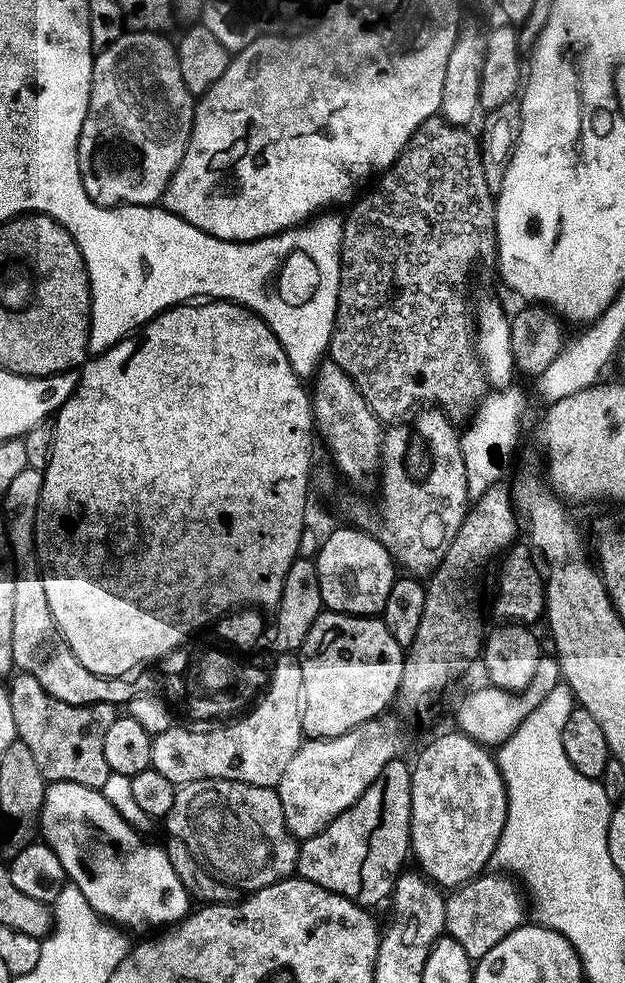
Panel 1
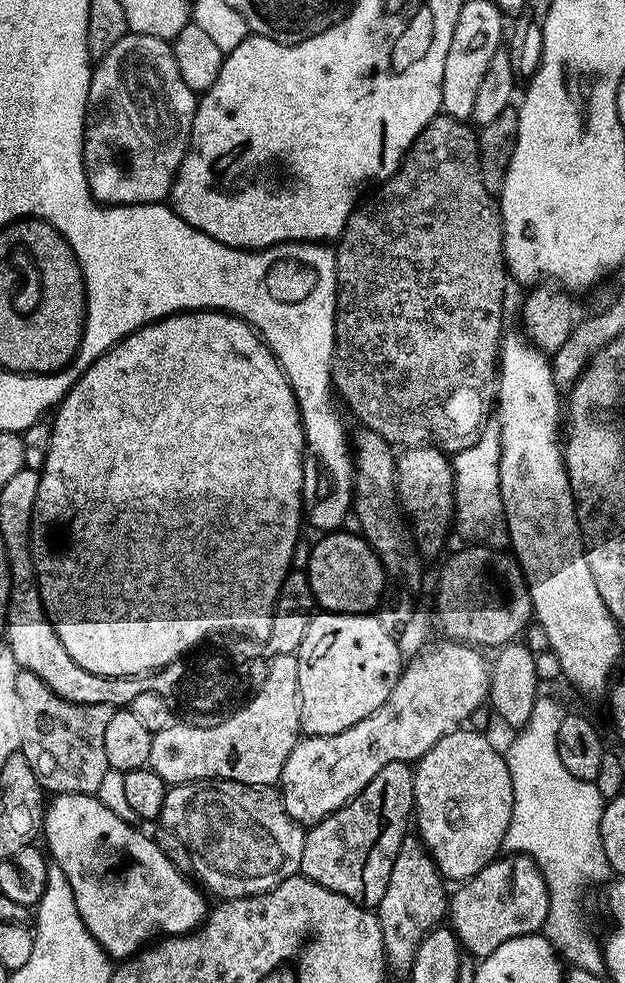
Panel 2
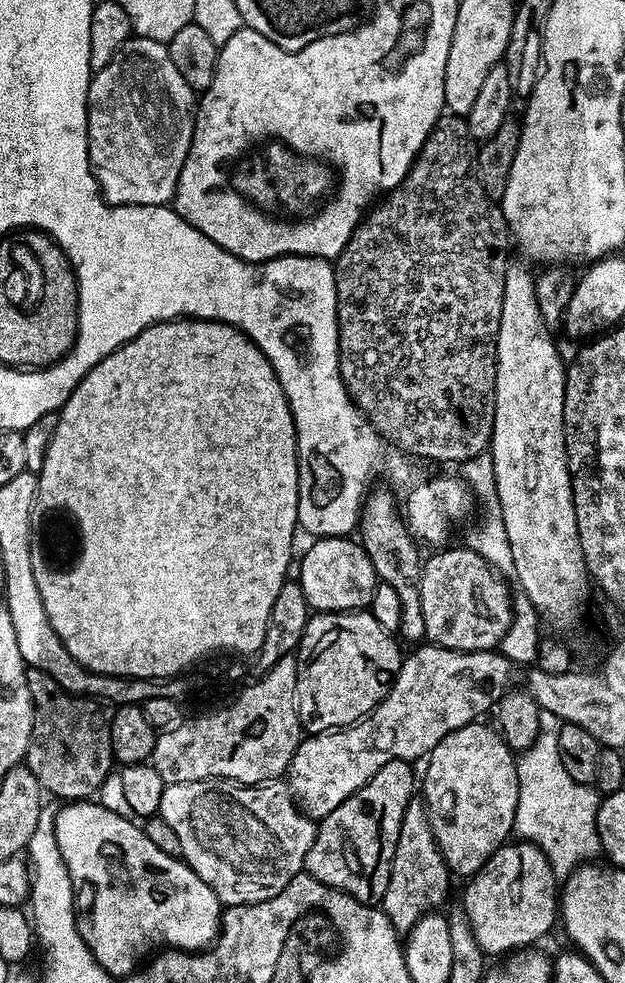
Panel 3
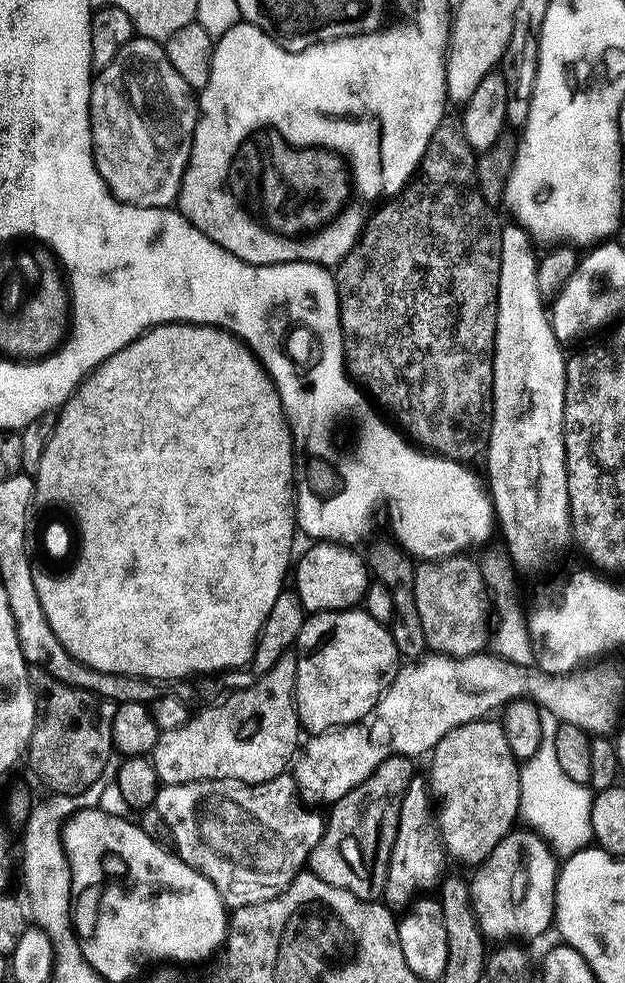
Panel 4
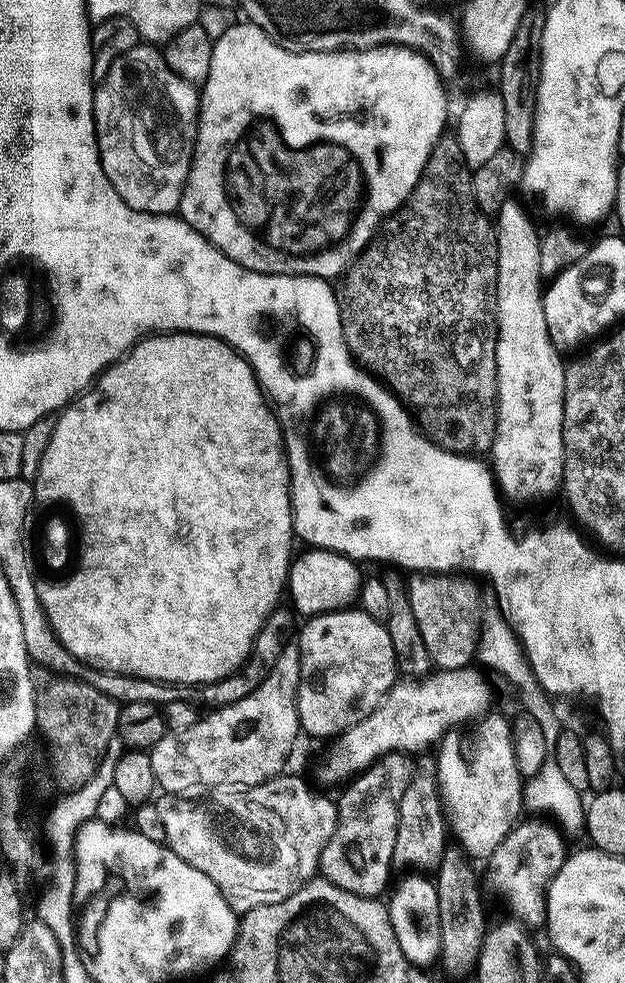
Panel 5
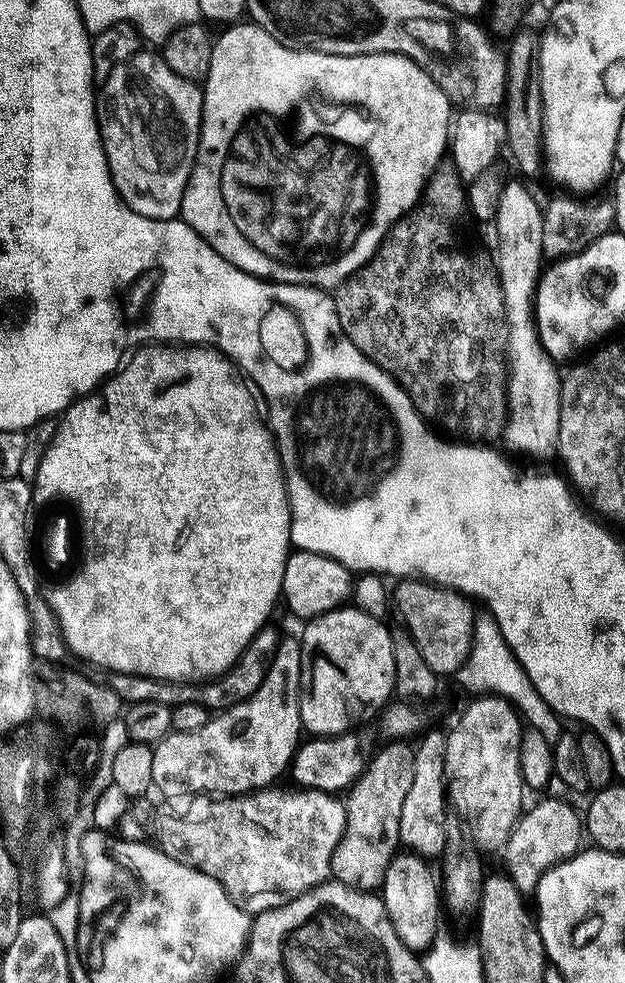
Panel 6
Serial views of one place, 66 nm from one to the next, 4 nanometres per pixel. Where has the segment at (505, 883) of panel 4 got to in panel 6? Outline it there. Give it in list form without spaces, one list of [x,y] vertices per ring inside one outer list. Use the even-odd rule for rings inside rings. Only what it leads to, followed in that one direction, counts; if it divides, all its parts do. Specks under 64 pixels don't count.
[[[540,800],[530,808],[517,820],[502,849],[508,866],[506,874],[518,886],[518,890],[525,894],[535,893],[536,884],[542,874],[549,872],[555,864],[561,864],[581,851],[580,839],[583,841],[586,836],[581,813],[579,816],[566,801]]]

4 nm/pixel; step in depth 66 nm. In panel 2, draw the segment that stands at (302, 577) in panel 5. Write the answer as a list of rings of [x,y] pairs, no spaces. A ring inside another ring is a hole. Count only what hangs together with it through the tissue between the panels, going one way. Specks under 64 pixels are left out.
[[[332,530],[312,544],[306,569],[312,587],[312,599],[321,609],[330,612],[368,614],[379,605],[386,587],[386,575],[375,550],[355,531]]]

